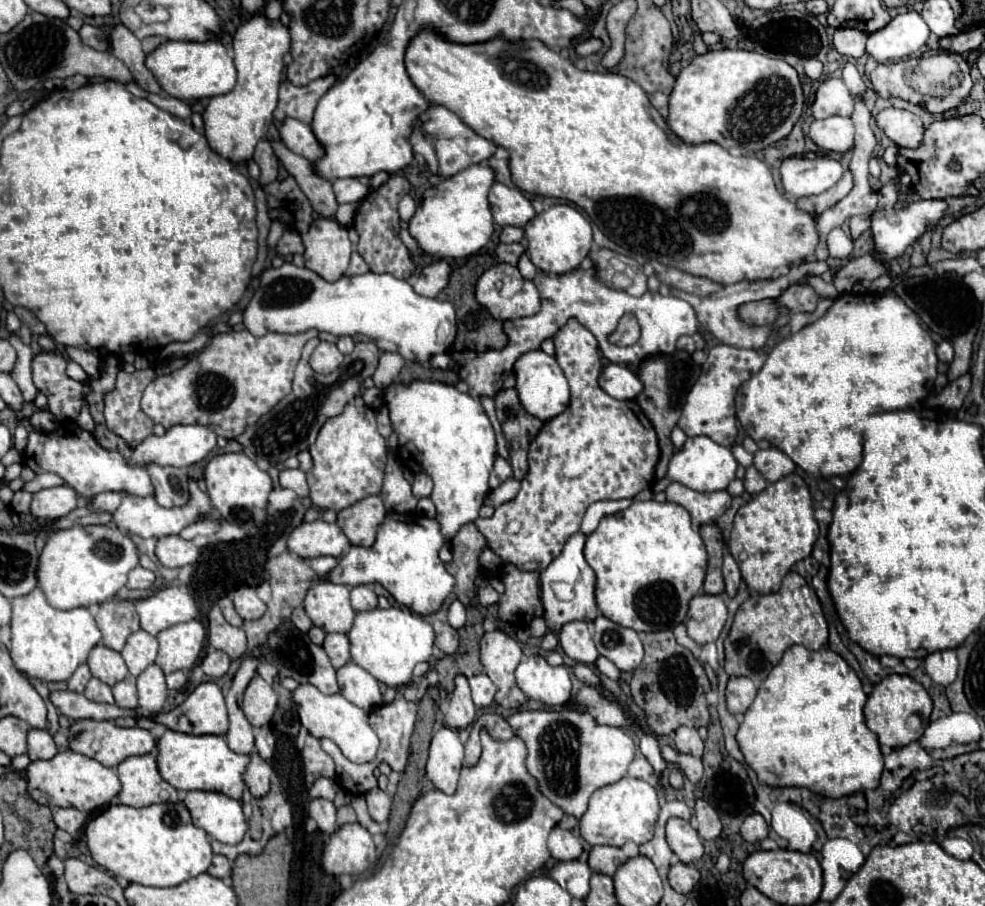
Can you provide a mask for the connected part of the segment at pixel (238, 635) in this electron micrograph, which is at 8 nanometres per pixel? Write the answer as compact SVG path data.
M214 606L210 610L210 614L208 614L208 642L216 650L226 652L232 660L242 658L244 652L246 652L246 636L244 636L244 630L230 626L224 620L222 610L218 606Z

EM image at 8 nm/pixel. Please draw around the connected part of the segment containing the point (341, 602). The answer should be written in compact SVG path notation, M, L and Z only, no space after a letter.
M314 582L304 598L304 608L314 626L324 632L350 632L356 612L350 606L350 588L332 582Z

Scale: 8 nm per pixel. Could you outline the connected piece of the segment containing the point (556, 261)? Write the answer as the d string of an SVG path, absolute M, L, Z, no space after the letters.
M556 204L532 220L532 224L526 224L524 228L528 238L528 256L532 264L542 272L552 274L566 274L576 270L582 260L590 254L593 231L591 222L586 216L568 204Z

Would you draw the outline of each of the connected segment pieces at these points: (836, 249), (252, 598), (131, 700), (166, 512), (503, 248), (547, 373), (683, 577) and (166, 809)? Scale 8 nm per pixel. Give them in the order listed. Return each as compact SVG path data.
M834 228L828 234L828 252L832 258L850 258L852 254L852 240L844 234L842 228Z
M244 586L232 592L232 600L234 600L236 612L244 620L258 620L266 612L266 604L256 596L256 590L250 586Z
M126 678L118 682L114 688L114 700L120 708L136 708L138 706L138 696L136 696L136 680Z
M190 480L190 502L186 506L182 506L182 508L160 508L152 496L140 498L140 496L128 494L122 498L122 504L112 512L112 524L126 530L128 534L138 534L142 538L152 538L152 536L162 538L162 536L178 534L184 526L198 522L200 514L208 516L208 510L210 510L208 496L198 488L196 480Z
M498 244L494 252L496 252L496 256L498 256L500 262L506 262L506 264L516 266L516 262L522 256L524 248L520 244Z
M542 350L526 352L524 356L520 356L520 360L516 360L514 376L516 376L516 390L520 396L520 402L524 404L528 414L546 422L566 410L566 406L570 402L570 388L568 388L566 376L554 356L548 356Z
M634 502L628 510L602 518L600 526L588 536L584 548L586 562L596 572L596 604L612 622L636 632L670 630L684 622L688 602L700 594L706 576L706 548L698 532L690 526L684 508L672 502Z
M182 802L146 808L112 804L86 824L86 844L96 864L142 886L178 886L206 872L212 864L208 834L192 824L190 812Z

